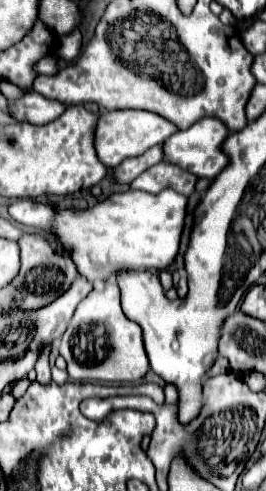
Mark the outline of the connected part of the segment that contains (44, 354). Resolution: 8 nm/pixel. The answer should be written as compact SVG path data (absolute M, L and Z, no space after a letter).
M45 345L41 347L41 355L35 363L35 373L37 373L37 381L39 383L49 383L51 381L51 367L49 367L49 353L51 353L53 345Z

